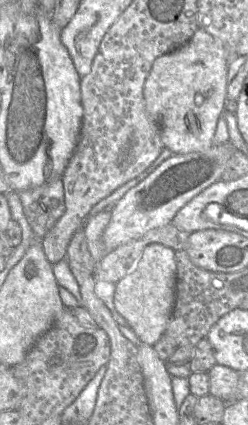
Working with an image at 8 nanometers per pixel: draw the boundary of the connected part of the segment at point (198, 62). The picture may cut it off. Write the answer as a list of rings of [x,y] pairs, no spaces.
[[[197,29],[185,44],[159,56],[153,62],[143,88],[145,108],[160,129],[161,141],[174,154],[201,152],[213,146],[219,117],[224,116],[227,101],[227,55],[222,44],[211,34]]]

